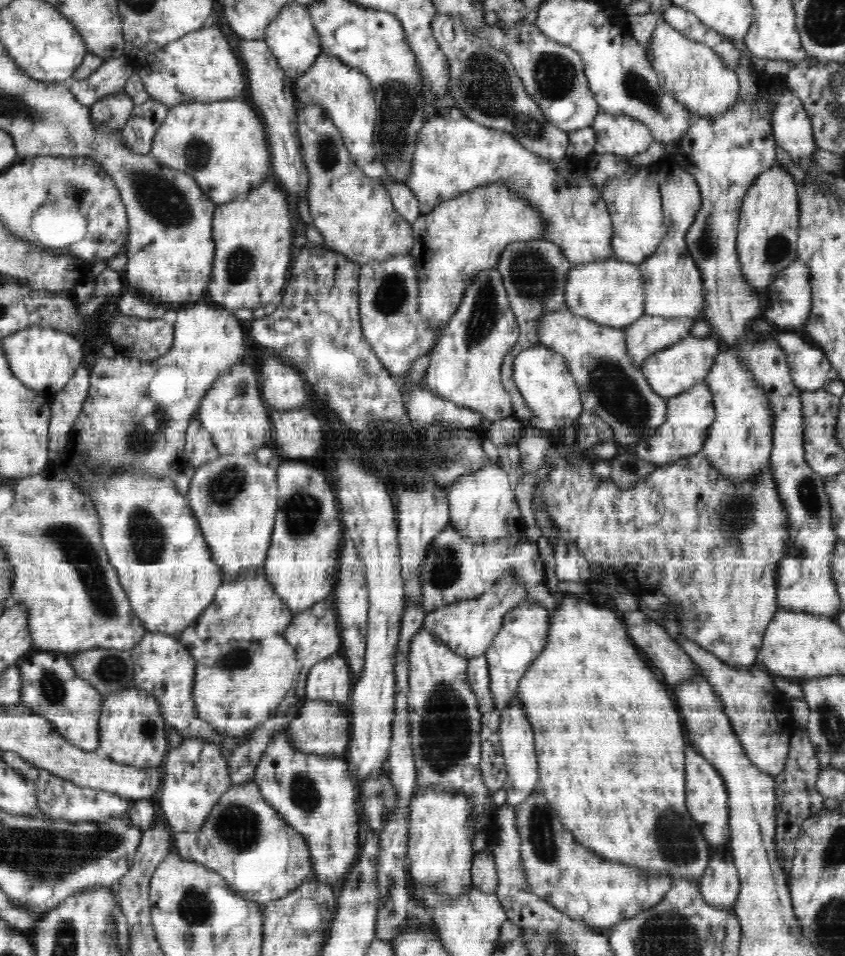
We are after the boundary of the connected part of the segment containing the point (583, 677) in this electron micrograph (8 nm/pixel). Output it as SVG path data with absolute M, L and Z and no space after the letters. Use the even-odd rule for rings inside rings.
M558 595L558 606L550 616L546 647L524 672L516 692L528 715L528 723L532 725L532 731L534 731L535 751L538 752L540 789L546 795L548 804L554 809L564 828L573 834L578 844L590 849L594 855L622 865L642 868L642 871L654 873L656 877L668 875L674 882L680 879L698 881L710 863L709 850L712 846L702 835L700 825L694 822L690 814L686 814L686 770L684 770L684 750L686 748L684 746L686 746L687 737L684 726L682 726L683 716L677 704L674 704L668 688L656 679L656 674L650 670L650 663L642 658L638 647L629 638L626 626L618 618L618 612L584 602L574 596Z

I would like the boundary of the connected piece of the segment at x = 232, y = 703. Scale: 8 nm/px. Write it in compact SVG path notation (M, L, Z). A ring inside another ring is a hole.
M282 636L252 642L234 638L221 644L216 642L203 645L202 648L192 648L189 653L196 661L193 699L197 715L210 723L216 732L228 736L248 736L261 723L271 719L293 687L298 672L296 651Z

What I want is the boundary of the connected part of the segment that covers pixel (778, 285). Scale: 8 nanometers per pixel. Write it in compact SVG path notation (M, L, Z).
M800 259L794 260L768 286L768 306L764 316L785 330L804 331L811 299L810 269Z

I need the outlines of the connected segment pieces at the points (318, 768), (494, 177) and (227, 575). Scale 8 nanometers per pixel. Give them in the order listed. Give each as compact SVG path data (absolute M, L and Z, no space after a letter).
M282 729L271 738L269 745L264 749L253 780L258 785L262 798L266 799L266 802L282 815L286 823L306 839L313 863L312 875L316 876L321 884L331 886L336 892L342 888L346 876L356 864L362 843L362 837L359 834L359 824L362 820L359 785L351 781L350 773L350 766L343 756L331 757L303 753L302 750L290 745L290 735Z
M432 117L421 126L420 132L417 134L417 141L414 151L414 156L412 159L412 172L407 176L407 185L412 189L412 192L416 195L418 199L418 204L420 207L421 214L428 214L432 212L441 202L445 200L450 200L456 198L458 195L465 193L466 191L472 190L473 188L487 185L488 183L497 183L502 181L504 185L508 185L508 189L514 193L514 197L524 199L530 202L530 205L542 215L542 221L544 221L544 229L546 229L546 234L544 234L544 239L556 244L563 250L564 256L570 261L570 264L580 265L592 263L598 260L610 259L612 258L612 236L614 234L612 228L612 219L610 213L608 212L606 202L602 200L601 191L596 188L594 181L591 179L590 174L586 173L587 168L581 164L581 160L576 157L571 157L568 154L556 162L553 160L543 159L538 153L530 151L530 149L524 148L518 140L516 140L511 134L502 130L496 130L493 128L488 128L476 123L476 121L468 118L462 117L459 120L453 120L451 117Z
M250 453L220 455L217 459L195 469L186 498L192 513L198 519L204 540L212 553L212 560L222 571L222 582L236 580L248 569L262 566L268 556L276 524L275 516L278 513L279 490L276 467L275 462L260 464L256 459L256 454Z

